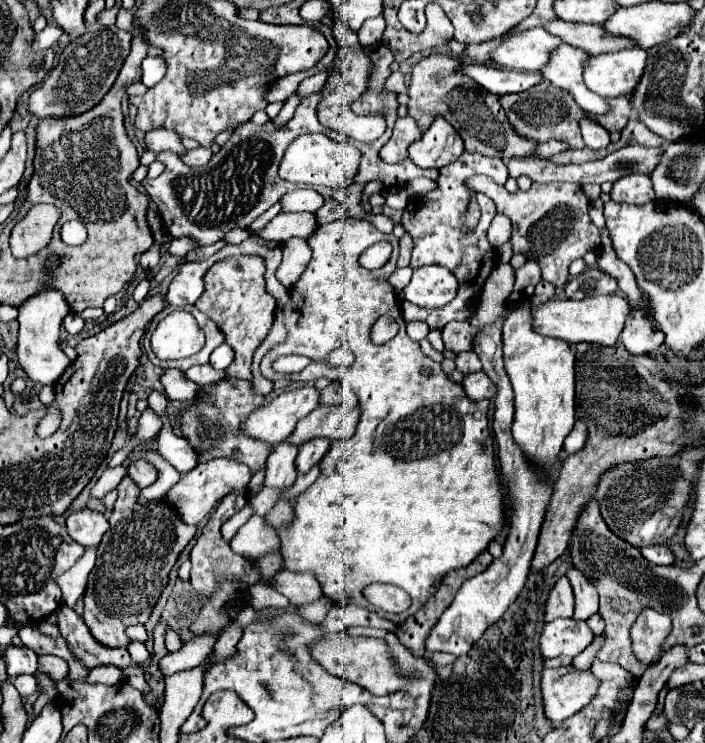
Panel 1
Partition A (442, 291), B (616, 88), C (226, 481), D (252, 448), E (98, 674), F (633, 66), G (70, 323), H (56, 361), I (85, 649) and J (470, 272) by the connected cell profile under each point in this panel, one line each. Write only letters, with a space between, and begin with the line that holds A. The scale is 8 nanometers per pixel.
A
B F
C
D
E
G
H
I
J

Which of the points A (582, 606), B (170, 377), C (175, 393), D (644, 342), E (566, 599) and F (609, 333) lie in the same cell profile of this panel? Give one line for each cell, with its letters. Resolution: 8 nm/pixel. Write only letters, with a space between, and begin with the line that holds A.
A
B C
D
E
F

